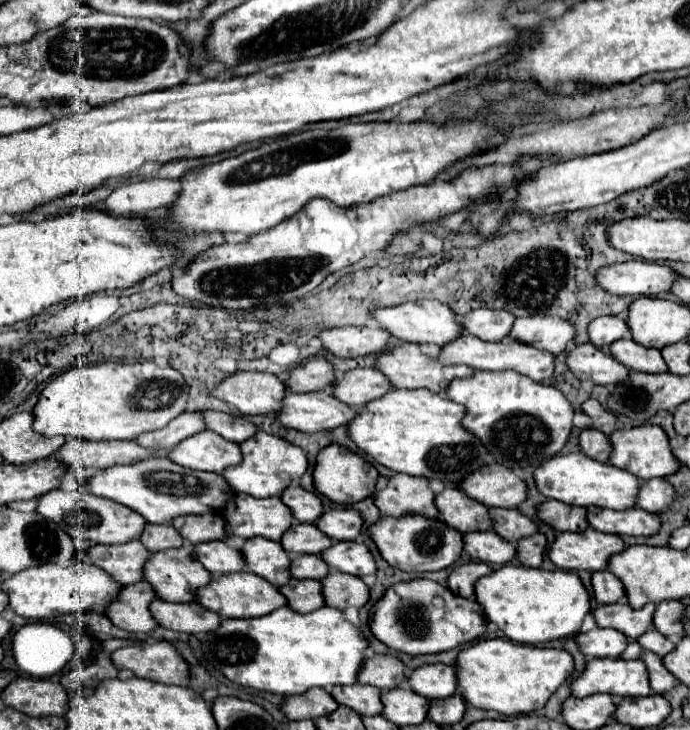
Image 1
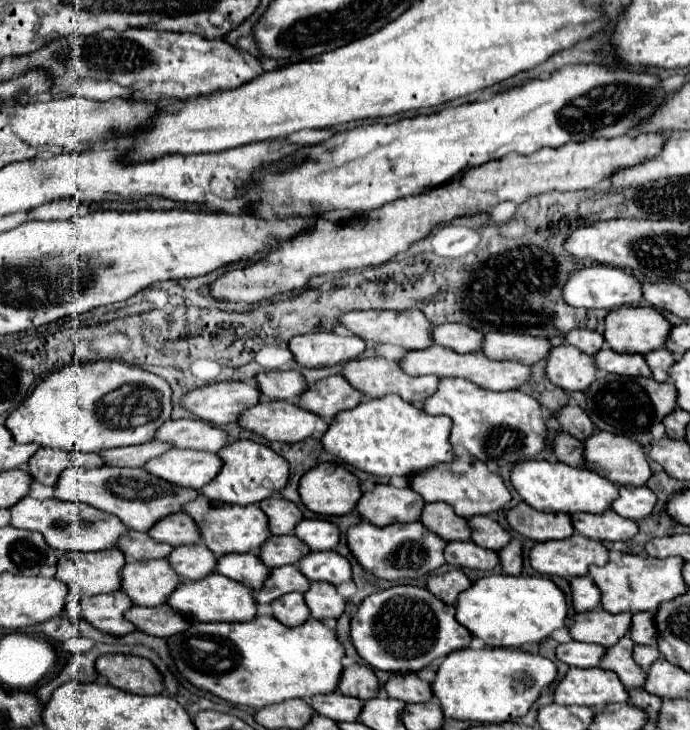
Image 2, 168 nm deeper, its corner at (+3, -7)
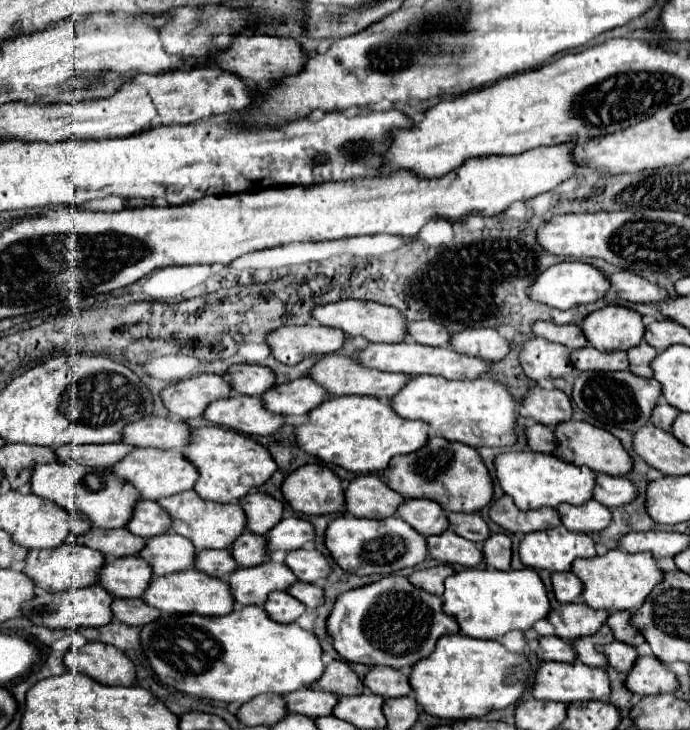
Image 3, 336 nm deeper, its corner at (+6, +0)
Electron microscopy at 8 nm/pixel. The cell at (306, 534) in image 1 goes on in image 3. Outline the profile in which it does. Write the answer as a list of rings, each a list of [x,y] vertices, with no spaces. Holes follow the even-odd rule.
[[[244,531],[244,533],[232,543],[230,553],[232,553],[234,561],[236,561],[240,567],[260,565],[262,561],[268,559],[264,537],[254,535],[254,533],[250,533],[250,531]]]

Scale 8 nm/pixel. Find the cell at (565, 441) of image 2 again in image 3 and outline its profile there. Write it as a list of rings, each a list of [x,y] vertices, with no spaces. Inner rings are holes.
[[[540,423],[536,425],[528,425],[526,431],[526,441],[528,441],[528,449],[532,451],[540,451],[540,453],[552,453],[556,447],[556,439],[550,427],[544,427]]]

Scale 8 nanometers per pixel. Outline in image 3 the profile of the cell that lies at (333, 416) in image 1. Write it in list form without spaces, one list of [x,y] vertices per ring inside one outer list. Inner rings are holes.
[[[240,393],[212,401],[202,417],[214,425],[228,427],[244,435],[272,435],[284,425],[284,417],[268,413],[258,397]]]

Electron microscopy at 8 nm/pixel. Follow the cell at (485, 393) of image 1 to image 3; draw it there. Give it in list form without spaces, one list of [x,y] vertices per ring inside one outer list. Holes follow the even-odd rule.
[[[416,375],[400,389],[400,393],[396,393],[396,397],[392,397],[390,407],[404,419],[428,423],[432,435],[460,441],[470,447],[504,447],[514,445],[516,441],[516,403],[508,389],[492,377],[448,381],[434,375]]]

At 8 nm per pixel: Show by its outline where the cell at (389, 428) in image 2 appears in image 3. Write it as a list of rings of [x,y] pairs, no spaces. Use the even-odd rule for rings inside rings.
[[[344,395],[330,397],[308,413],[308,421],[298,425],[296,445],[308,455],[318,457],[324,463],[334,463],[352,473],[384,471],[394,455],[412,453],[420,449],[428,439],[428,425],[424,421],[408,421],[392,413],[388,403],[376,397]]]

